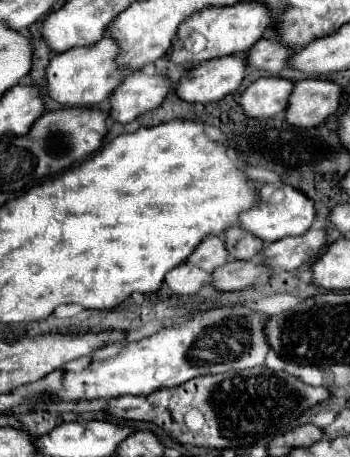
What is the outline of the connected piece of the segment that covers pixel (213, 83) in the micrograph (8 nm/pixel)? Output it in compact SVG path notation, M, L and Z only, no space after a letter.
M247 53L227 55L209 59L191 69L181 83L177 93L189 103L211 103L233 93L247 73Z

